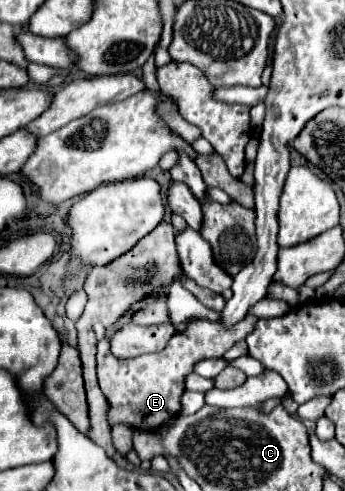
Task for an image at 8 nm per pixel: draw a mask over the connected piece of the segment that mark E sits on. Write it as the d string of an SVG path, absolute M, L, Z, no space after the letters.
M247 315L233 331L221 329L221 325L199 319L193 321L185 331L175 333L163 351L141 355L137 359L117 359L109 349L109 341L99 341L97 345L97 377L99 387L109 403L107 421L109 425L127 425L139 431L155 431L167 425L181 411L181 395L185 391L185 377L193 373L193 367L203 359L219 359L229 347L255 329L259 317Z

